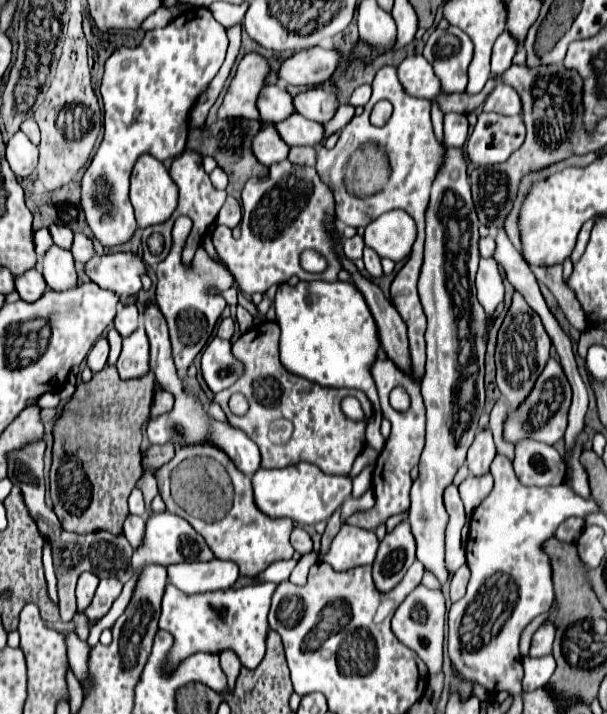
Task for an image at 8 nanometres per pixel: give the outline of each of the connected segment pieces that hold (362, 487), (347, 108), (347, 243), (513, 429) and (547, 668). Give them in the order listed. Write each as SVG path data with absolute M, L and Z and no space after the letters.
M373 463L365 467L355 479L353 479L353 497L361 497L367 489L371 489L371 473L373 473Z
M341 105L341 107L337 109L337 113L333 115L333 119L331 119L329 123L323 123L323 127L325 127L325 139L327 139L329 135L341 131L341 129L351 121L351 117L353 117L353 107L351 107L351 105Z
M355 235L351 239L343 239L343 251L351 261L361 259L363 247L365 247L365 243L363 243L363 237L359 237L359 235Z
M549 359L541 375L537 377L537 383L533 385L529 399L525 399L525 403L521 403L517 411L509 411L503 423L503 439L511 445L517 445L521 439L533 439L533 441L555 445L565 433L569 403L571 403L571 387L565 379L565 373L561 371L557 359Z
M547 655L547 657L541 657L541 659L527 657L527 659L523 659L523 667L525 667L523 691L535 691L539 687L545 687L547 681L551 679L551 675L555 671L553 655Z

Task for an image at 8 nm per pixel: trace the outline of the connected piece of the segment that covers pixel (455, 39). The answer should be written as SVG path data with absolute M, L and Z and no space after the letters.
M457 27L435 29L423 49L423 57L433 65L441 81L441 93L463 93L467 87L467 67L473 57L471 39Z

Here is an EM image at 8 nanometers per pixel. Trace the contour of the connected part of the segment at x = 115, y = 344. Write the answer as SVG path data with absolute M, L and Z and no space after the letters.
M115 327L107 329L107 341L109 341L109 359L107 359L107 365L115 365L119 353L121 353L121 335L117 333Z

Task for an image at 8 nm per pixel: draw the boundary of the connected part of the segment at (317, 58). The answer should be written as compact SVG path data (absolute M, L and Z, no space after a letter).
M313 47L307 51L297 51L285 61L281 61L277 77L287 85L315 87L331 79L333 69L337 65L339 65L339 53L335 49Z

